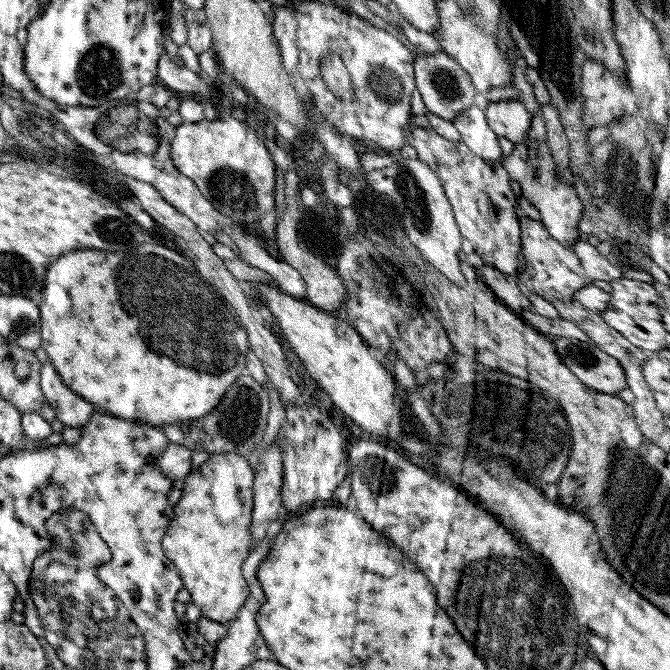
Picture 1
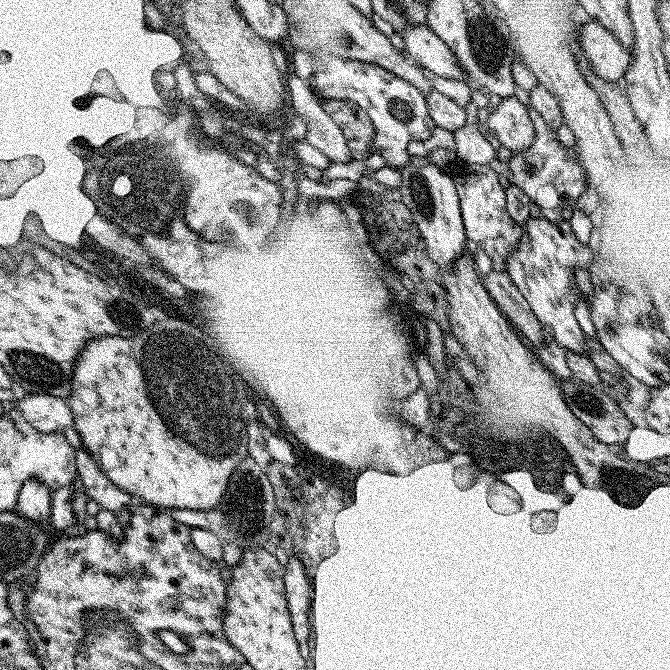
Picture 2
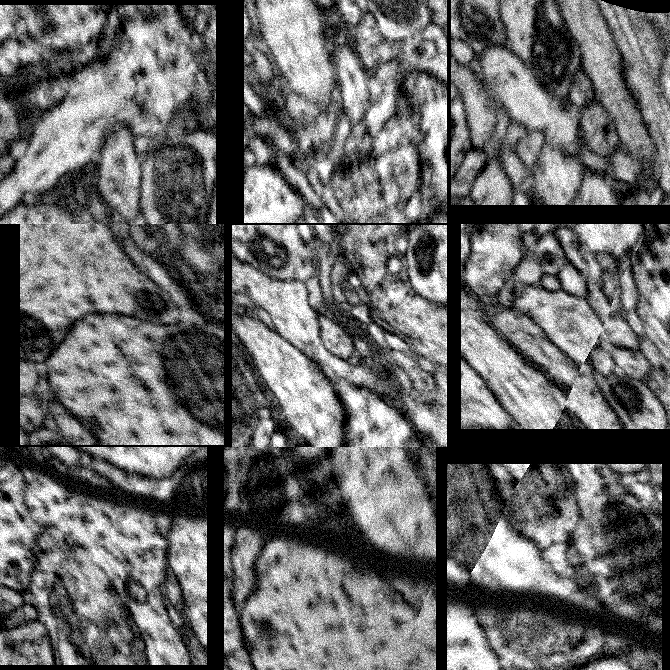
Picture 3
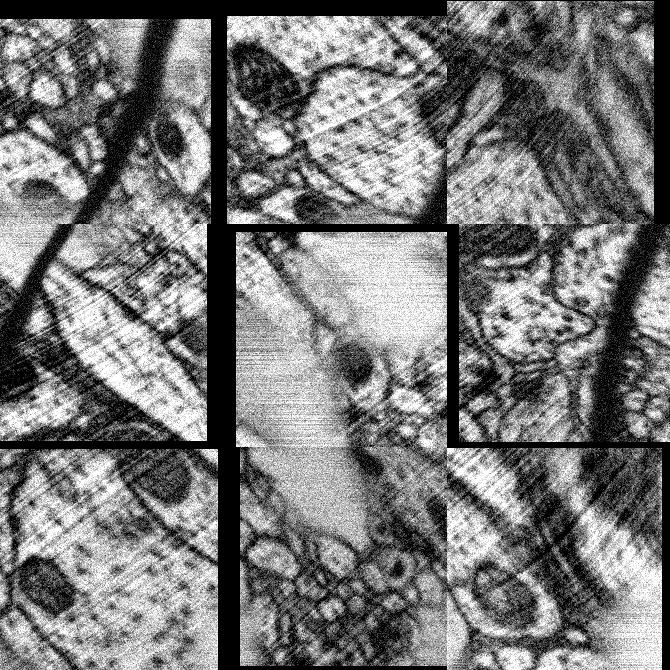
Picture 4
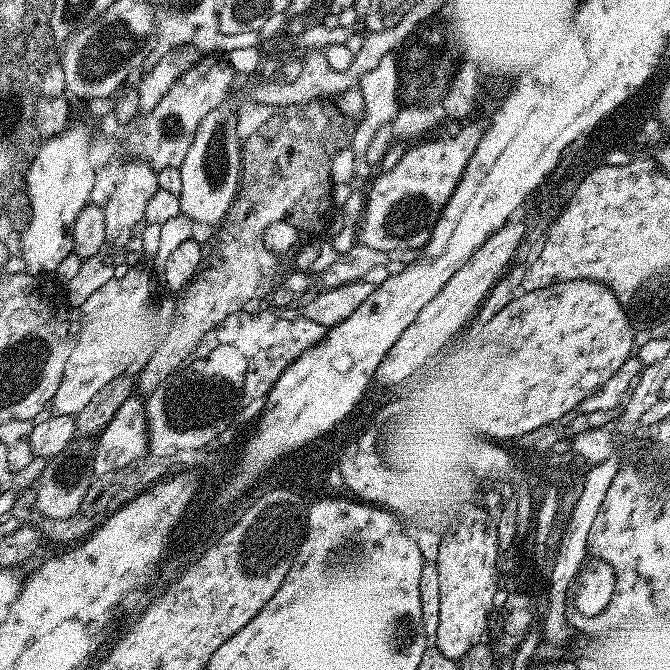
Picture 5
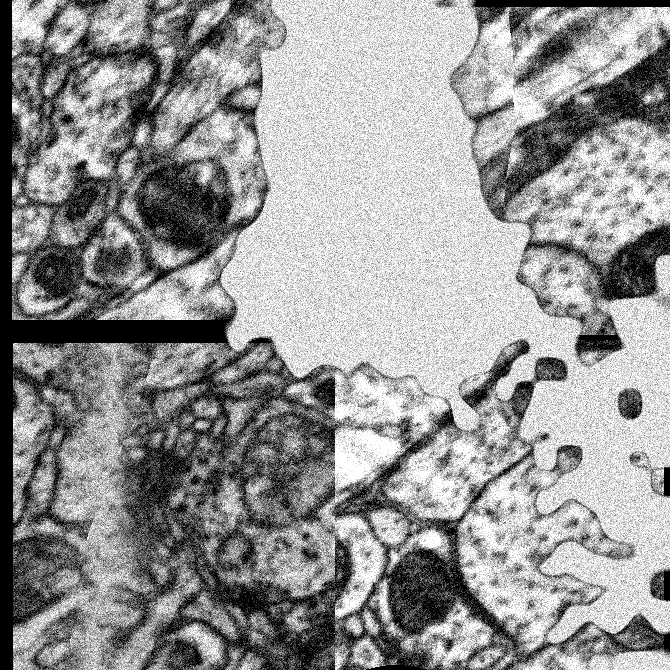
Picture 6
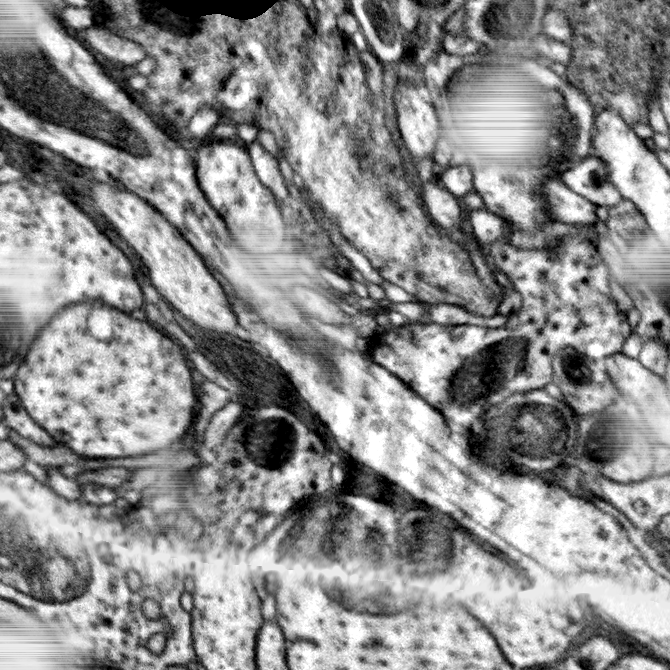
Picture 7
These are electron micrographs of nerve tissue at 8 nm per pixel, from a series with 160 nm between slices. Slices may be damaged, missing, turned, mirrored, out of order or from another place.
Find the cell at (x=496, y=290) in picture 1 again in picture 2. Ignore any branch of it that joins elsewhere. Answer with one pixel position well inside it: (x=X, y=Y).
(x=503, y=291)

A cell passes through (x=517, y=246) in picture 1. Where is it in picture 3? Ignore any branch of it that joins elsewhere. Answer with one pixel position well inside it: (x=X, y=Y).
(x=496, y=247)

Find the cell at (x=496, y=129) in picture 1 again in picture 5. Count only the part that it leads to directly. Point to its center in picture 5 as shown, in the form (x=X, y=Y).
(x=88, y=234)

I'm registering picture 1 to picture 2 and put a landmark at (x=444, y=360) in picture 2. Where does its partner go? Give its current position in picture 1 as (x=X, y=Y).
(x=431, y=334)

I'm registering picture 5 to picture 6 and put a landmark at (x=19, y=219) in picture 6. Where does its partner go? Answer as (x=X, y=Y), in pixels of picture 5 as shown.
(x=38, y=430)

